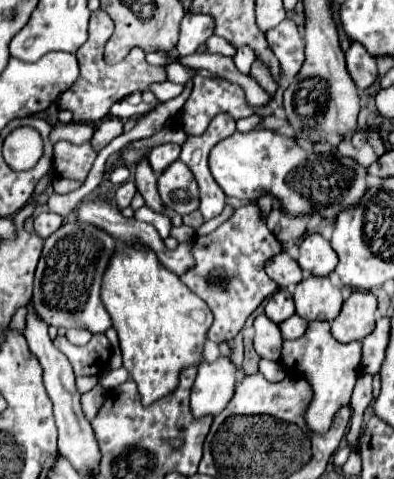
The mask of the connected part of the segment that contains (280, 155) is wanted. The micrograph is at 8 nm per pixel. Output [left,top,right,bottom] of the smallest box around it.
[209,128,367,216]

